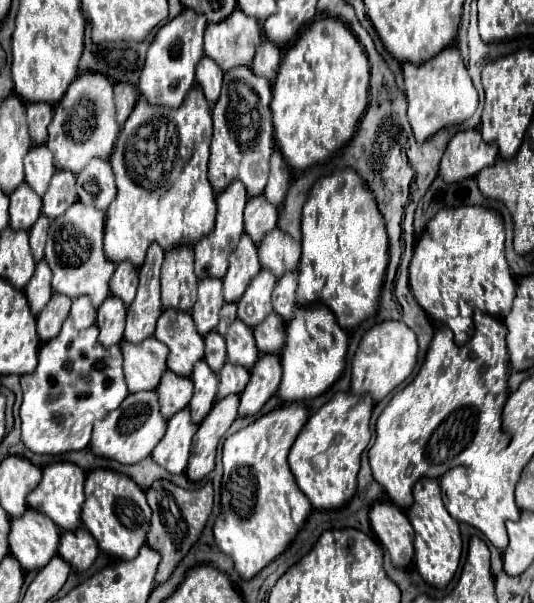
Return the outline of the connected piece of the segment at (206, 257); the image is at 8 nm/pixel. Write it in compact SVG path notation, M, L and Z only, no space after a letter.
M234 182L230 184L230 188L226 188L226 192L220 192L216 202L218 202L218 214L216 214L216 226L214 230L204 236L196 246L194 246L194 254L196 254L196 272L198 278L224 278L226 270L228 270L228 258L234 252L234 248L238 246L240 236L244 234L244 220L242 220L242 212L246 206L246 188L242 188L242 184Z

